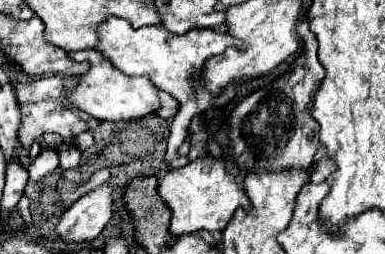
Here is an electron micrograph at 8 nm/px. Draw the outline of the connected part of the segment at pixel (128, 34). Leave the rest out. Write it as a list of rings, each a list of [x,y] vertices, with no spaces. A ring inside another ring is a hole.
[[[109,16],[109,20],[105,20],[105,24],[101,24],[101,28],[97,28],[97,38],[99,44],[95,50],[99,50],[105,58],[111,60],[111,64],[115,68],[119,68],[123,74],[127,76],[147,76],[159,90],[171,94],[177,102],[179,102],[179,112],[173,118],[171,124],[171,134],[169,134],[169,144],[167,144],[167,156],[165,156],[165,166],[159,172],[159,180],[163,180],[163,176],[169,172],[167,162],[177,158],[177,148],[183,144],[185,136],[187,136],[187,126],[191,122],[191,118],[195,114],[201,114],[209,108],[217,108],[217,106],[225,106],[229,104],[239,90],[243,88],[243,84],[231,84],[229,88],[225,88],[225,92],[217,98],[213,98],[209,94],[209,90],[203,86],[203,80],[199,78],[199,88],[193,88],[193,80],[189,78],[189,72],[201,72],[203,64],[207,58],[215,56],[215,54],[223,54],[225,48],[229,46],[237,46],[241,48],[241,40],[229,36],[229,34],[221,34],[215,30],[205,30],[205,28],[193,28],[187,34],[171,34],[167,32],[163,26],[145,26],[145,28],[133,28],[127,20],[121,20],[117,16]]]

